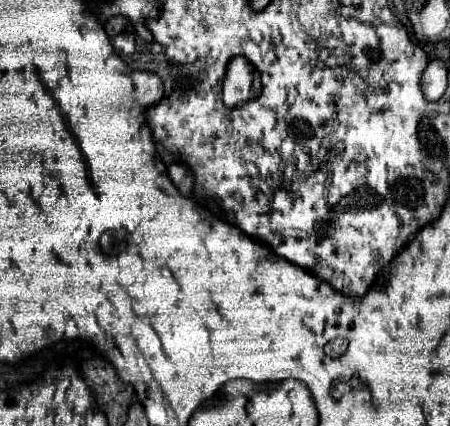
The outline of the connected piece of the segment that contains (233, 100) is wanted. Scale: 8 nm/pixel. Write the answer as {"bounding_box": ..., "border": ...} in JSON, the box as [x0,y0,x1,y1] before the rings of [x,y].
{"bounding_box":[222,56,254,108],"border":[[[243,56],[230,60],[222,84],[222,100],[226,108],[236,108],[248,102],[253,72],[254,67]]]}

